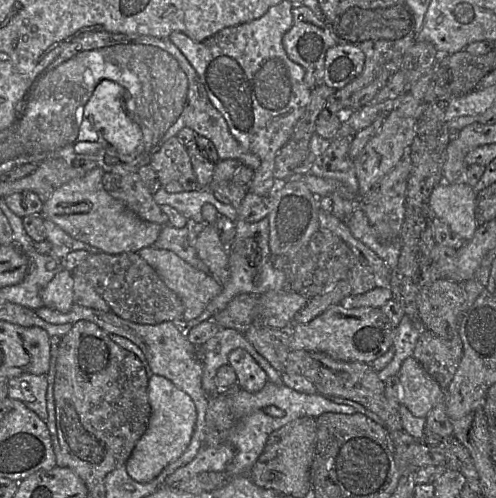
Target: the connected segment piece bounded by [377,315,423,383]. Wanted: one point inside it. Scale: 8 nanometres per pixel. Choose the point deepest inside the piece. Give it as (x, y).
(405, 335)

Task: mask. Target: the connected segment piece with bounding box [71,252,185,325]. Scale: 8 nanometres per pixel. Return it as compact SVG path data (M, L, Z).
M138 252L114 255L92 253L71 272L74 276L83 277L106 301L111 311L125 320L145 325L166 321L177 324L185 322L181 299L165 285Z

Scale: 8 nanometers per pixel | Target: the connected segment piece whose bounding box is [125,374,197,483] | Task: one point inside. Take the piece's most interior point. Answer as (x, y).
(173, 418)

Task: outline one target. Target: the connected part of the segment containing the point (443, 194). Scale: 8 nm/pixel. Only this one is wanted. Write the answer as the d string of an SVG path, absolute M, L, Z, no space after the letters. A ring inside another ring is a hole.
M444 180L430 194L429 206L434 216L446 223L464 242L474 236L478 227L476 194L469 184L449 184Z

